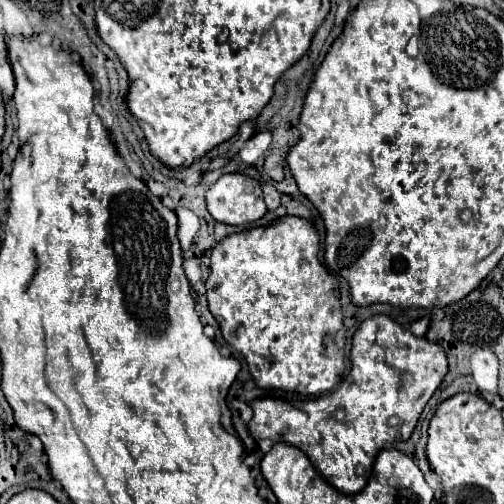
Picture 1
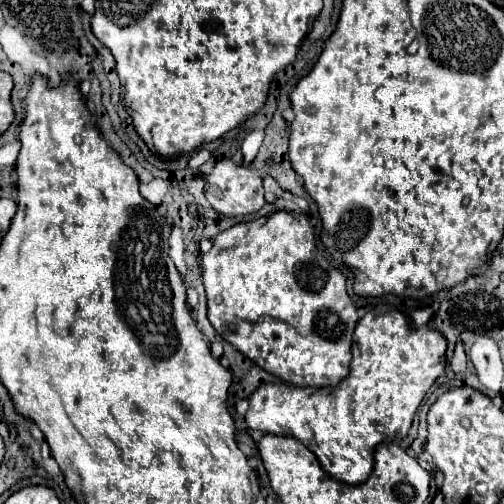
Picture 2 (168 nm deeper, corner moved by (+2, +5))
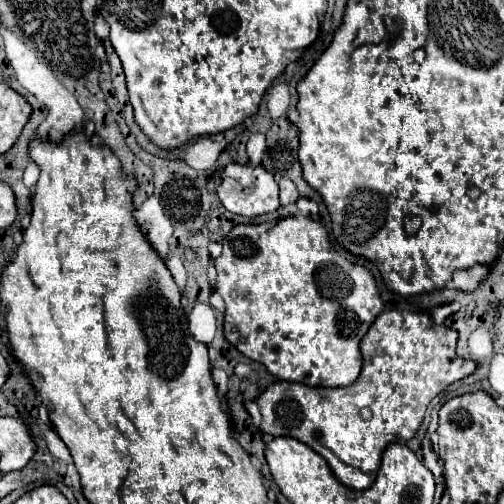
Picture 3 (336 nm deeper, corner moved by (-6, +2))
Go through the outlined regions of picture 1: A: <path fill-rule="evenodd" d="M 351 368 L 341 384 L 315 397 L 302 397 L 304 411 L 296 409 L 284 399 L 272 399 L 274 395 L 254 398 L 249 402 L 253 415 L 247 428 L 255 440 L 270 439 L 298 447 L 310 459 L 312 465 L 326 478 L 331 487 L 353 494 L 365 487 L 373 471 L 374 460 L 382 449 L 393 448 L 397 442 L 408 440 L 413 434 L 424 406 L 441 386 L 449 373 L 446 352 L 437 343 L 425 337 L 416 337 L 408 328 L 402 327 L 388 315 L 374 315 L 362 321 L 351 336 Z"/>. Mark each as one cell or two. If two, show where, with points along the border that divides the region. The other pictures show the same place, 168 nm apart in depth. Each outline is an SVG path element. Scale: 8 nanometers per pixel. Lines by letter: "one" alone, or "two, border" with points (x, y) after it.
A: one

